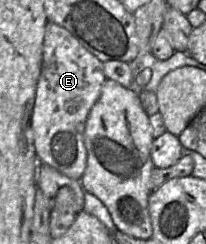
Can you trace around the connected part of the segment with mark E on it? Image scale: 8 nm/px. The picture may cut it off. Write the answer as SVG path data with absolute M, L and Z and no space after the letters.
M50 21L46 23L41 72L31 116L38 163L48 164L71 179L81 180L87 164L87 151L83 139L85 123L91 108L100 97L102 86L106 80L103 63L99 59L88 52L65 28Z

